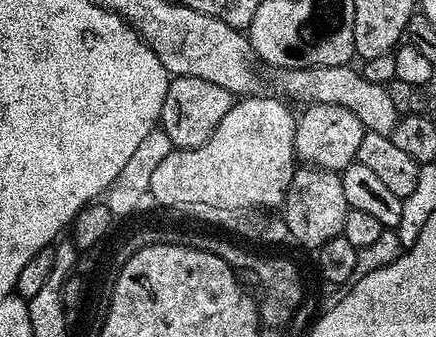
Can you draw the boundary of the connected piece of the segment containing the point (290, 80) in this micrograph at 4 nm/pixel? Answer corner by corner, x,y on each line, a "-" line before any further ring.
346,64
338,67
314,67
313,69
282,69
275,74
276,85
281,89
279,92
285,98
293,97
294,100
304,101
303,103
308,105
346,107
346,111
358,115
358,119
364,124
367,132
391,135
398,120
398,114
387,88
378,83
370,83
363,77
359,68
352,68
351,64

